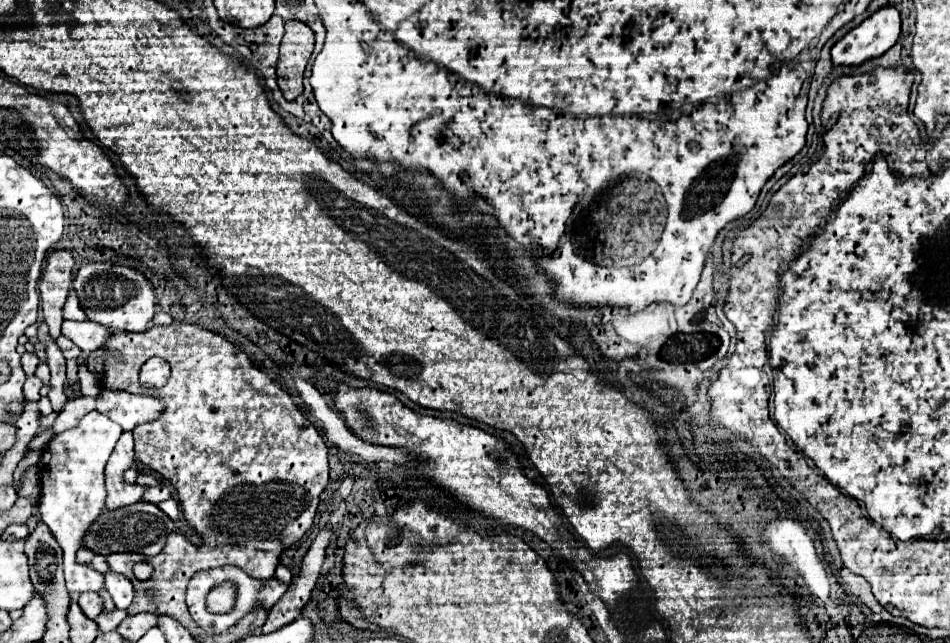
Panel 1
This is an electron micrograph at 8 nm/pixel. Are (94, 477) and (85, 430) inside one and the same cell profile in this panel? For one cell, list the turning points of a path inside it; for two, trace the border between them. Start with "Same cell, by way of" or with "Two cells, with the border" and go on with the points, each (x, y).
Same cell, by way of (89, 453)

